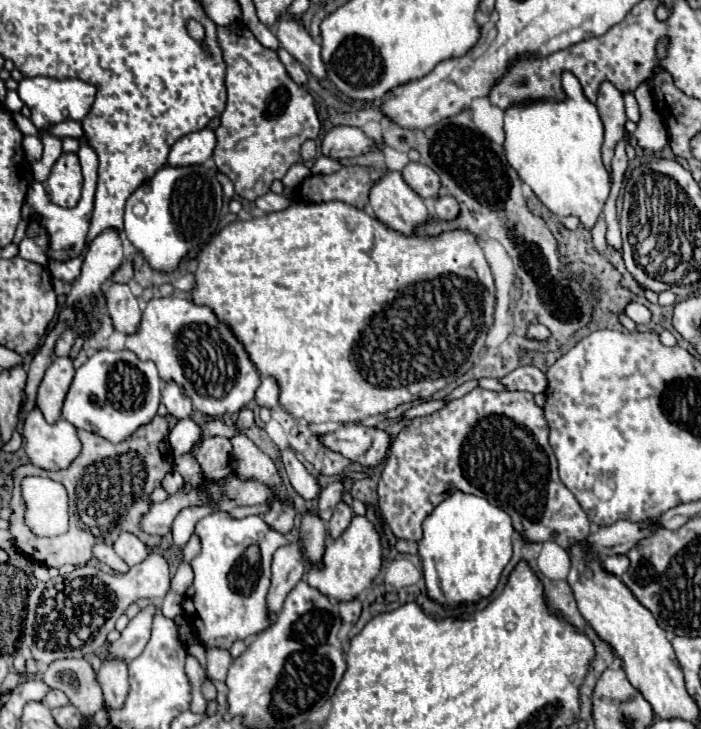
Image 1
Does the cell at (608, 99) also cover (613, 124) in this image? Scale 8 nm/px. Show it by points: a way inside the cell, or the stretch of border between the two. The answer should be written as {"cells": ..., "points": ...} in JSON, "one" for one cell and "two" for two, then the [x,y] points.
{"cells":"one","points":[[605,112]]}

